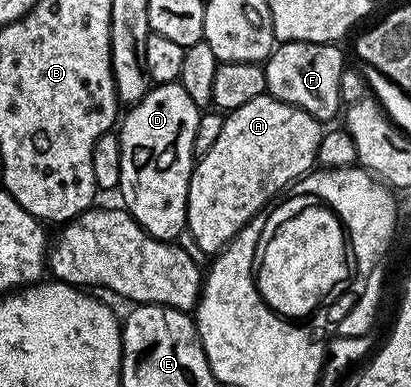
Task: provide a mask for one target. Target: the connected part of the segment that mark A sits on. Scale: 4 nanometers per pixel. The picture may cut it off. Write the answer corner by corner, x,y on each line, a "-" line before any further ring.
267,93
227,112
222,133
218,133
218,141
214,141
214,145
210,145
207,153
195,160
192,176
188,182
186,231
189,236
192,234
192,239
196,242
195,250
205,251
208,257
223,251
231,239
251,219
261,214
285,188
313,170
318,163
317,155
322,136
320,127
322,127
321,120

